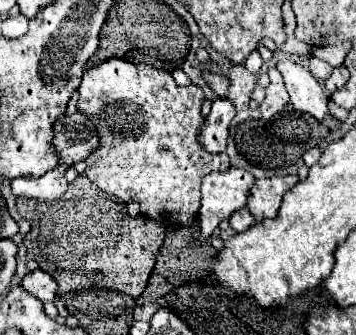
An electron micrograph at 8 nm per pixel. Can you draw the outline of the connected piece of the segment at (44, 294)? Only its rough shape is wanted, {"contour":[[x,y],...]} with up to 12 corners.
{"contour":[[34,270],[22,288],[42,302],[54,302],[56,282],[44,270]]}

